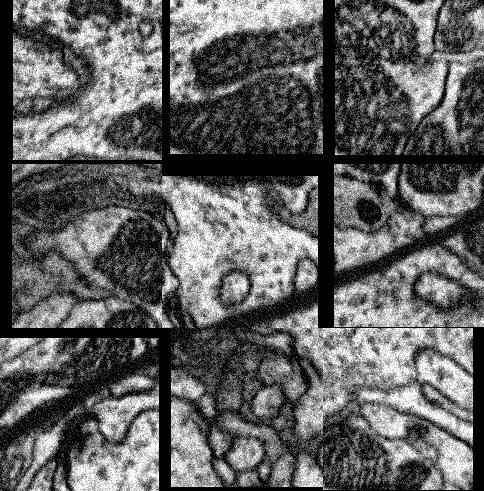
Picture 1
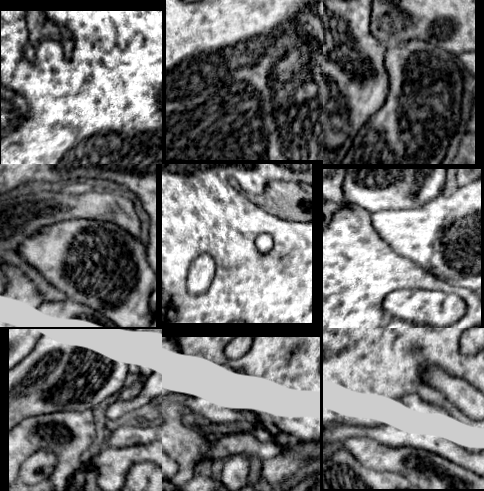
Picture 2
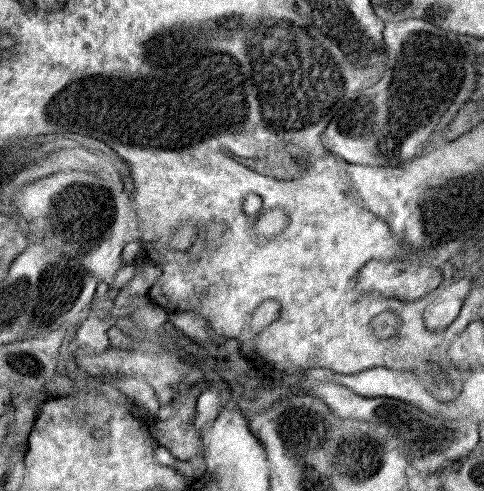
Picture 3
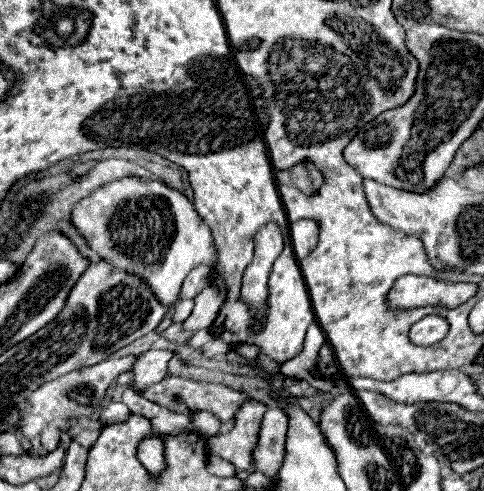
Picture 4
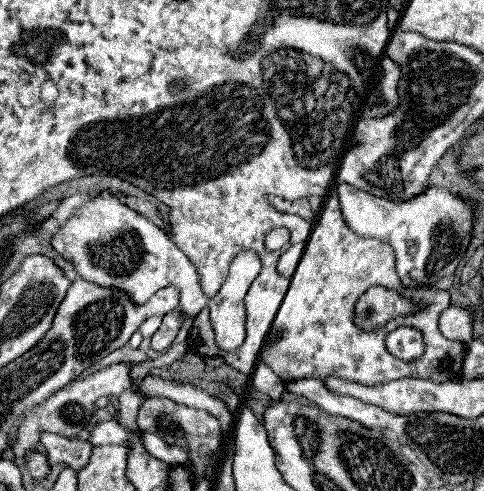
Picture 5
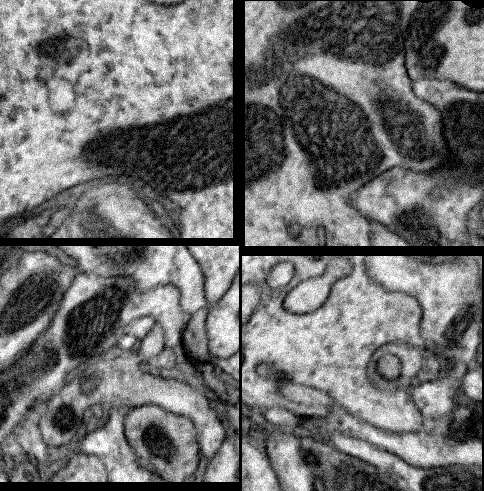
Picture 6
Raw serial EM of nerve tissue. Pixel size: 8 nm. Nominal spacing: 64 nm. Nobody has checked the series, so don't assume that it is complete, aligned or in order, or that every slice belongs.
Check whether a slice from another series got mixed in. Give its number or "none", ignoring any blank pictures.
none

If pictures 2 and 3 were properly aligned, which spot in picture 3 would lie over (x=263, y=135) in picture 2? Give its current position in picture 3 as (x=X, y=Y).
(x=245, y=102)

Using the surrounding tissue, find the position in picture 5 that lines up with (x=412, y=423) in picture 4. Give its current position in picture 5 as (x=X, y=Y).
(x=402, y=433)

